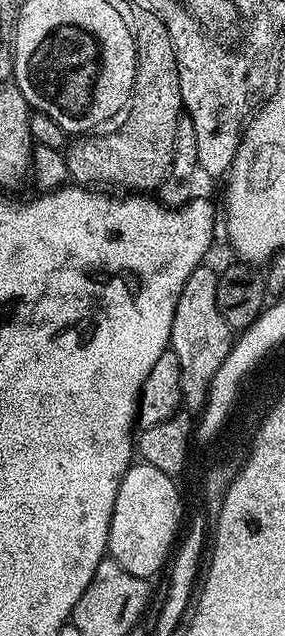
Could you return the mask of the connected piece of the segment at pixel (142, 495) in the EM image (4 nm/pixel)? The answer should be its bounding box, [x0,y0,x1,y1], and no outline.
[107,463,181,579]

